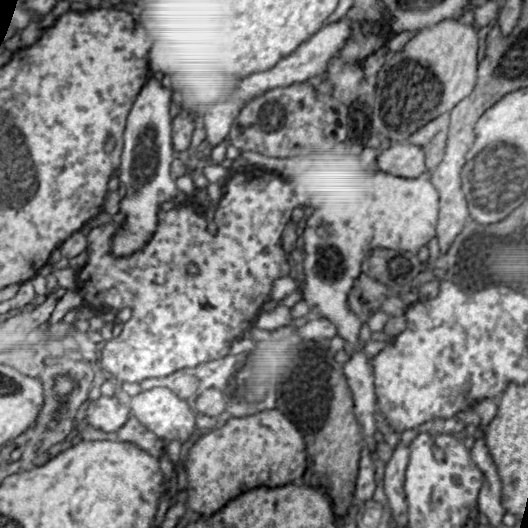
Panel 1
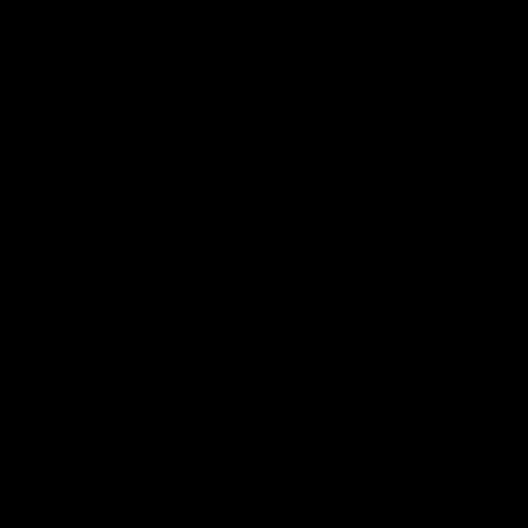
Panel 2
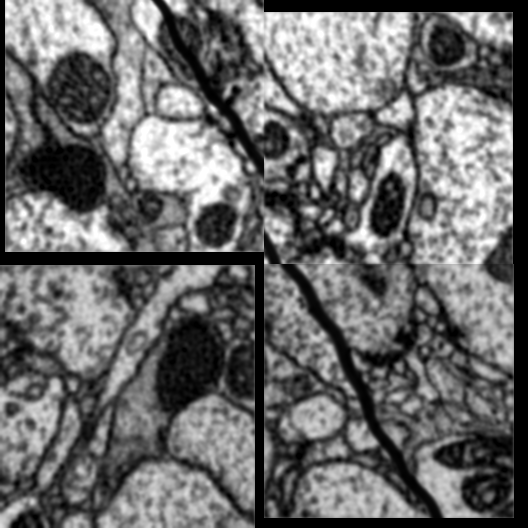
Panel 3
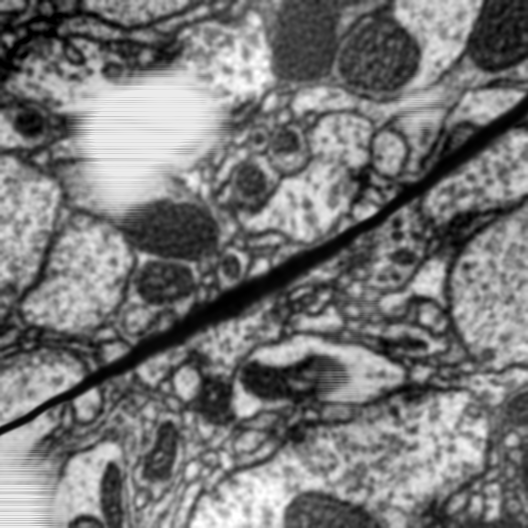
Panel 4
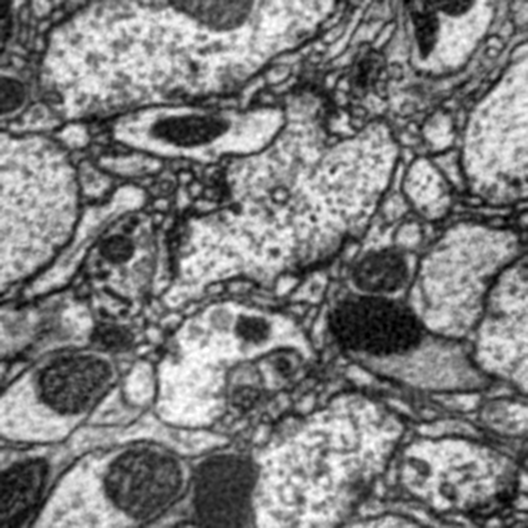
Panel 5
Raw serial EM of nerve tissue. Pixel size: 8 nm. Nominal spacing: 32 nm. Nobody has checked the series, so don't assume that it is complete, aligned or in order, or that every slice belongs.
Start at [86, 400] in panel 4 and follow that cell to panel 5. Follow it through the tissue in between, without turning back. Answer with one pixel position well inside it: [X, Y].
[439, 132]

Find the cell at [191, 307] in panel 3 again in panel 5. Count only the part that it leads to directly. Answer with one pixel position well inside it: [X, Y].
[319, 327]

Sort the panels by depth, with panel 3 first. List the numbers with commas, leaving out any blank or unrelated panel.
3, 1, 5, 4

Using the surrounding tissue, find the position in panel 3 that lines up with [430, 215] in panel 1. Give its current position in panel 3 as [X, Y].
[136, 147]

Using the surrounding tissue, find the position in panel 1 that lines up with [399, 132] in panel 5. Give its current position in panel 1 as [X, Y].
[111, 376]

